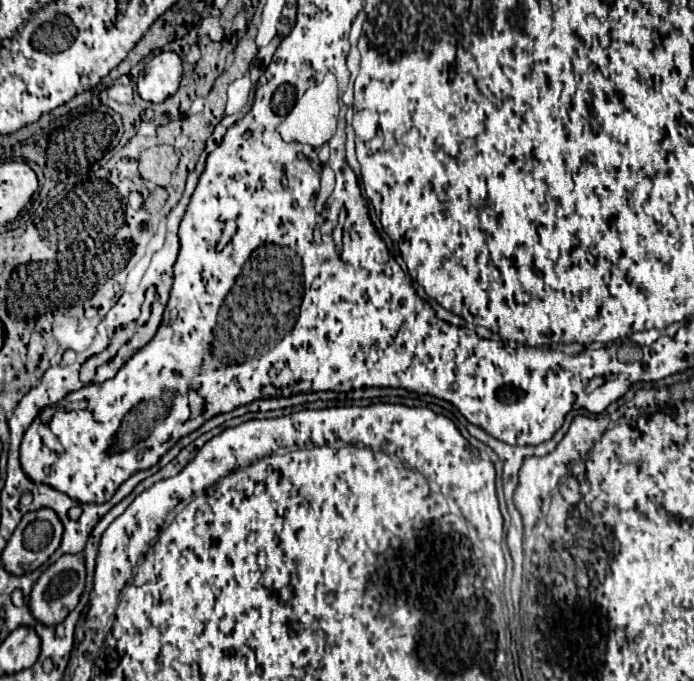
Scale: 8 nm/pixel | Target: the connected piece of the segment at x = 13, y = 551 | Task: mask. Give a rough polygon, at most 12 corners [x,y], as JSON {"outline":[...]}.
{"outline":[[52,509],[26,513],[2,551],[4,569],[26,575],[58,549]]}

